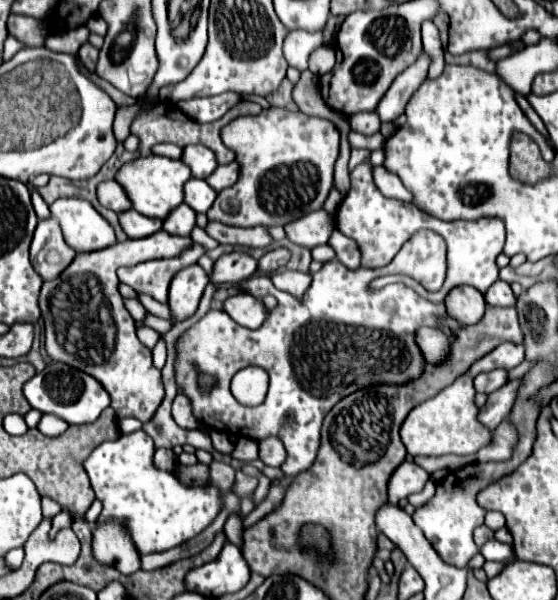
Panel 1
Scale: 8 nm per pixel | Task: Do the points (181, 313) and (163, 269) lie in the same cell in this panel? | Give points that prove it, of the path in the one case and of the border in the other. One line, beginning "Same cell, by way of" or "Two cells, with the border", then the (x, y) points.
Two cells, with the border (168, 304), (169, 286), (171, 280), (173, 279), (173, 276), (175, 276), (175, 274), (177, 274), (179, 270), (182, 270), (187, 266), (197, 263)

